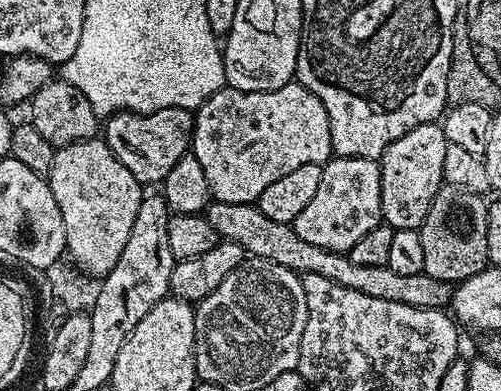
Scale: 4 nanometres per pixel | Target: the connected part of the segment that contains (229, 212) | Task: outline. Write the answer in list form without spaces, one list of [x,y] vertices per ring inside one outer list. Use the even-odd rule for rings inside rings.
[[[215,199],[208,203],[205,212],[209,225],[219,234],[220,240],[241,245],[248,256],[265,261],[273,261],[277,265],[285,265],[285,269],[300,276],[309,273],[321,273],[321,277],[329,277],[329,281],[337,281],[337,285],[345,285],[345,289],[357,289],[357,293],[369,293],[369,297],[381,297],[381,301],[397,301],[400,305],[413,305],[413,309],[446,308],[451,301],[452,284],[441,281],[437,277],[429,277],[421,273],[393,273],[393,269],[381,265],[357,265],[350,254],[342,251],[326,251],[321,245],[313,245],[296,233],[290,223],[273,221],[261,213],[255,203],[230,203]]]

